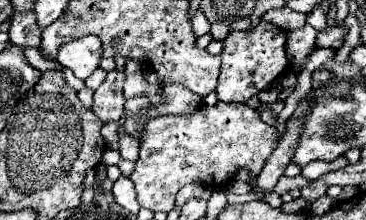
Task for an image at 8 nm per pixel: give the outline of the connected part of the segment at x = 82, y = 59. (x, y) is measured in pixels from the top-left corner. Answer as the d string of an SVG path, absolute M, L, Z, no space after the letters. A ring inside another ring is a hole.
M83 36L75 42L65 42L59 48L57 62L63 68L69 68L77 78L85 80L93 74L101 60L101 42L95 36Z

